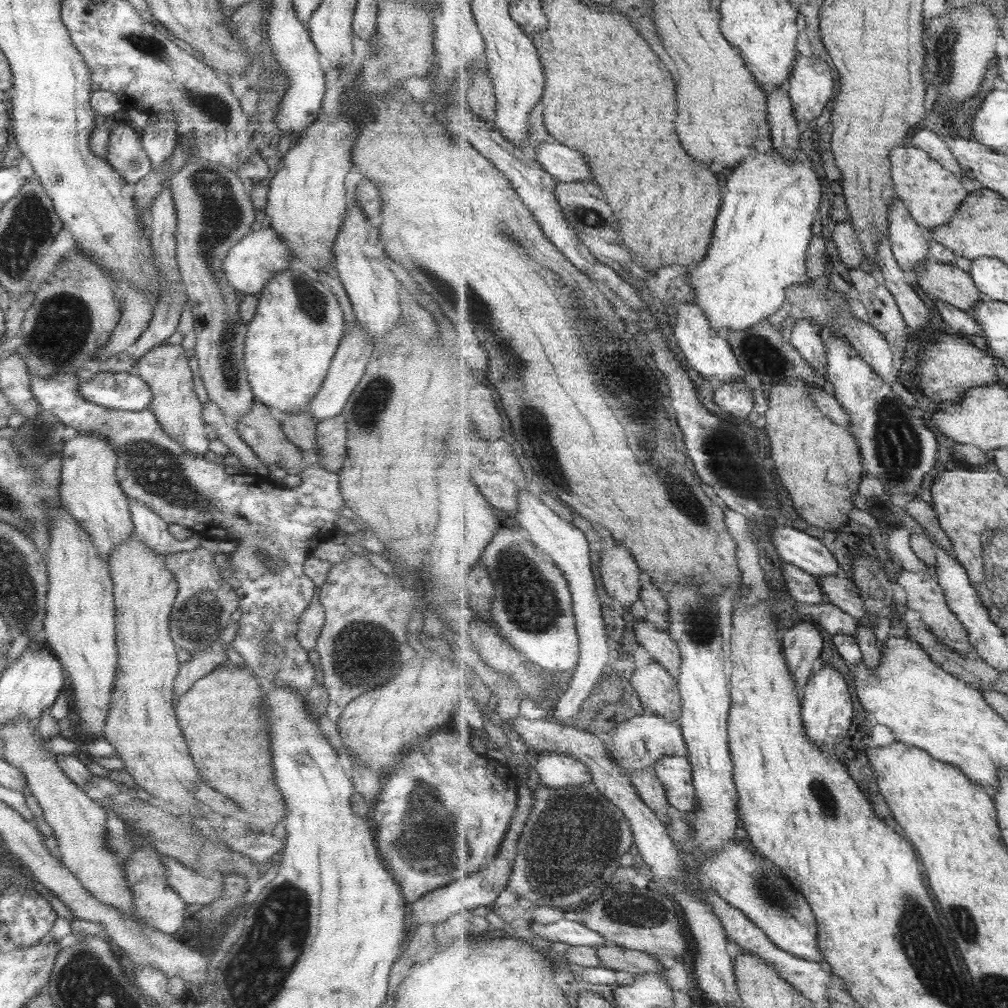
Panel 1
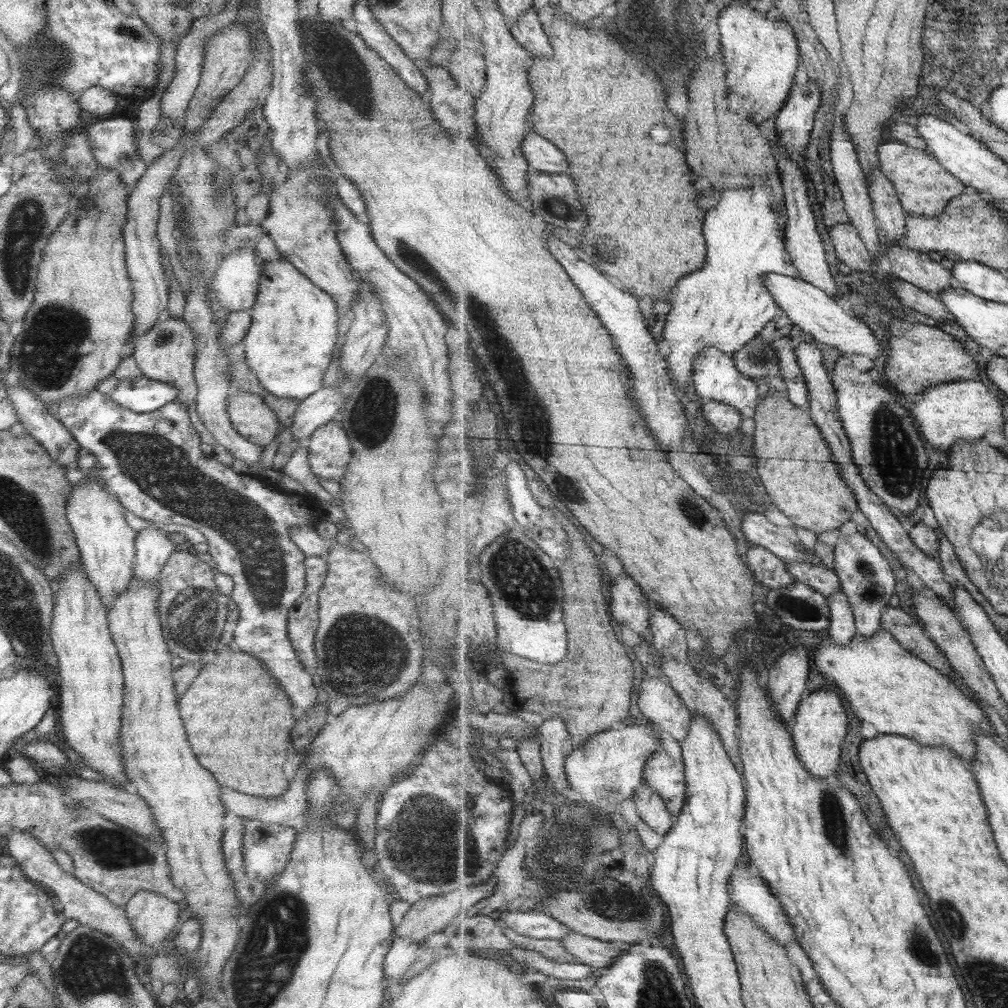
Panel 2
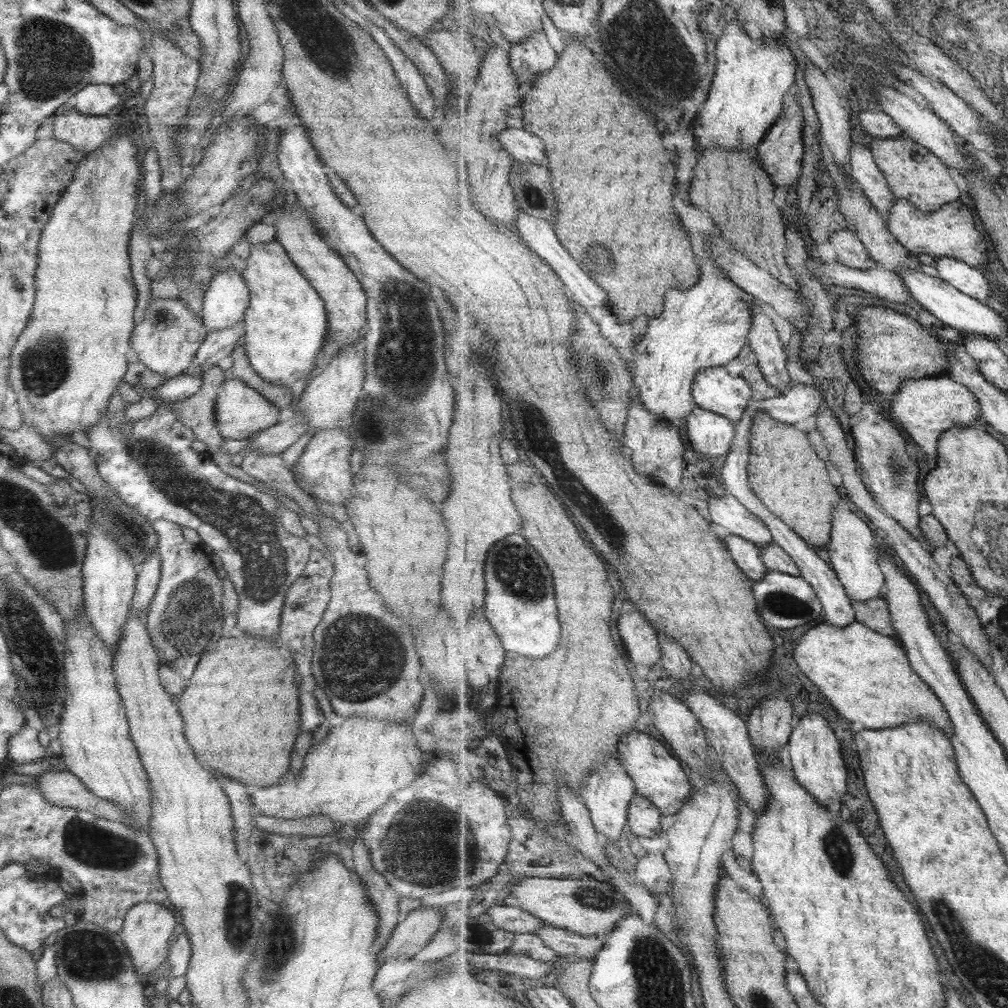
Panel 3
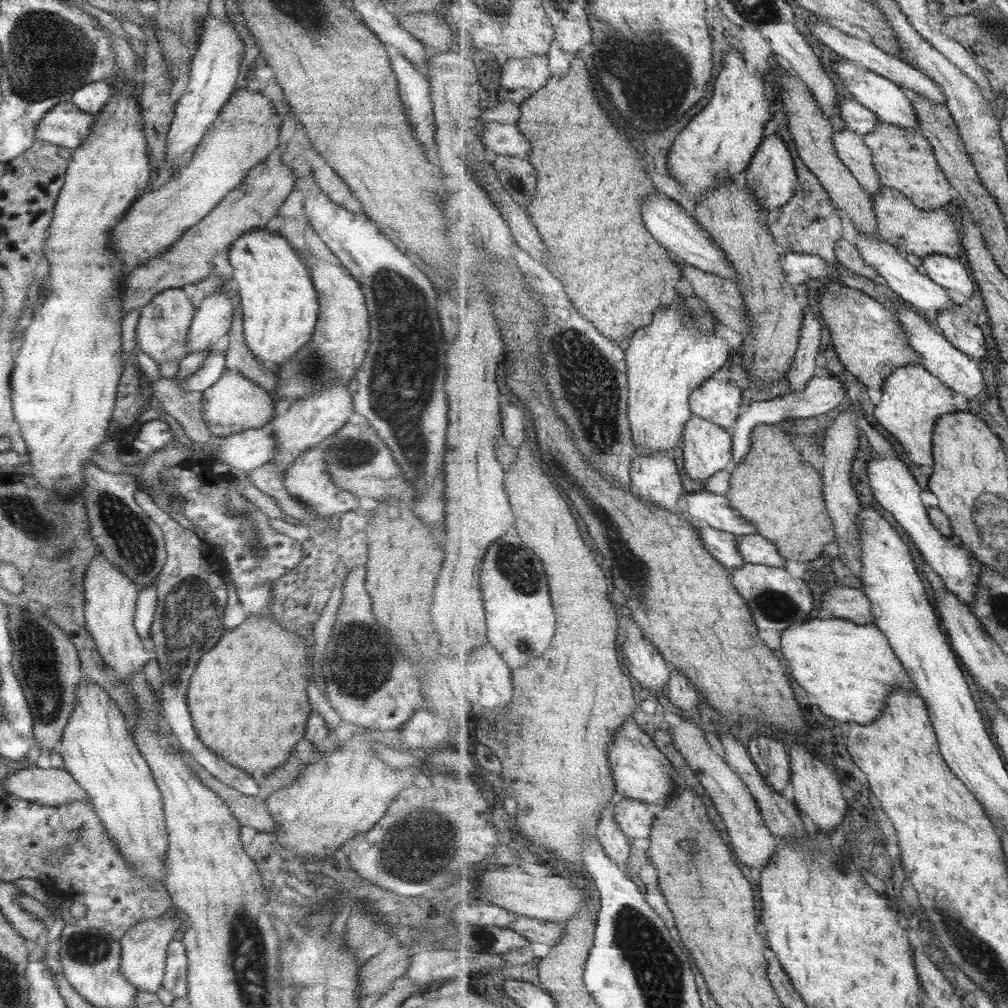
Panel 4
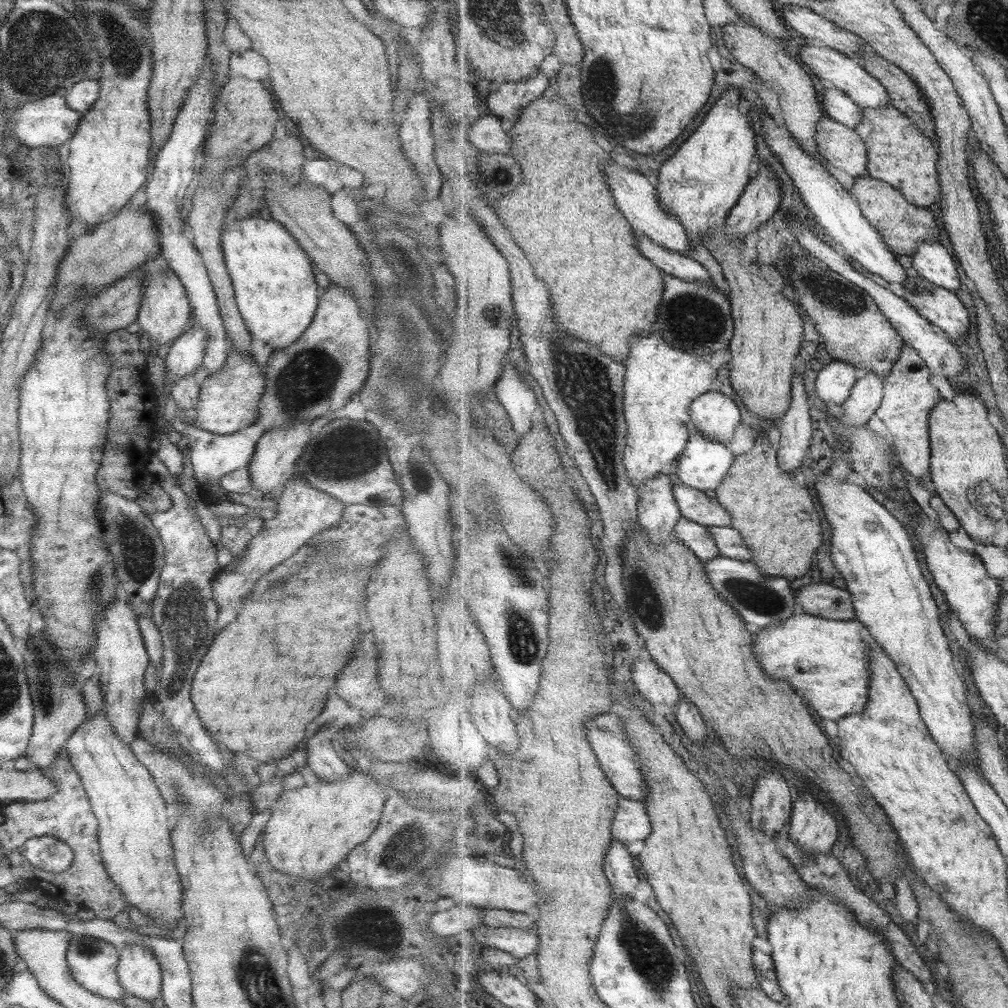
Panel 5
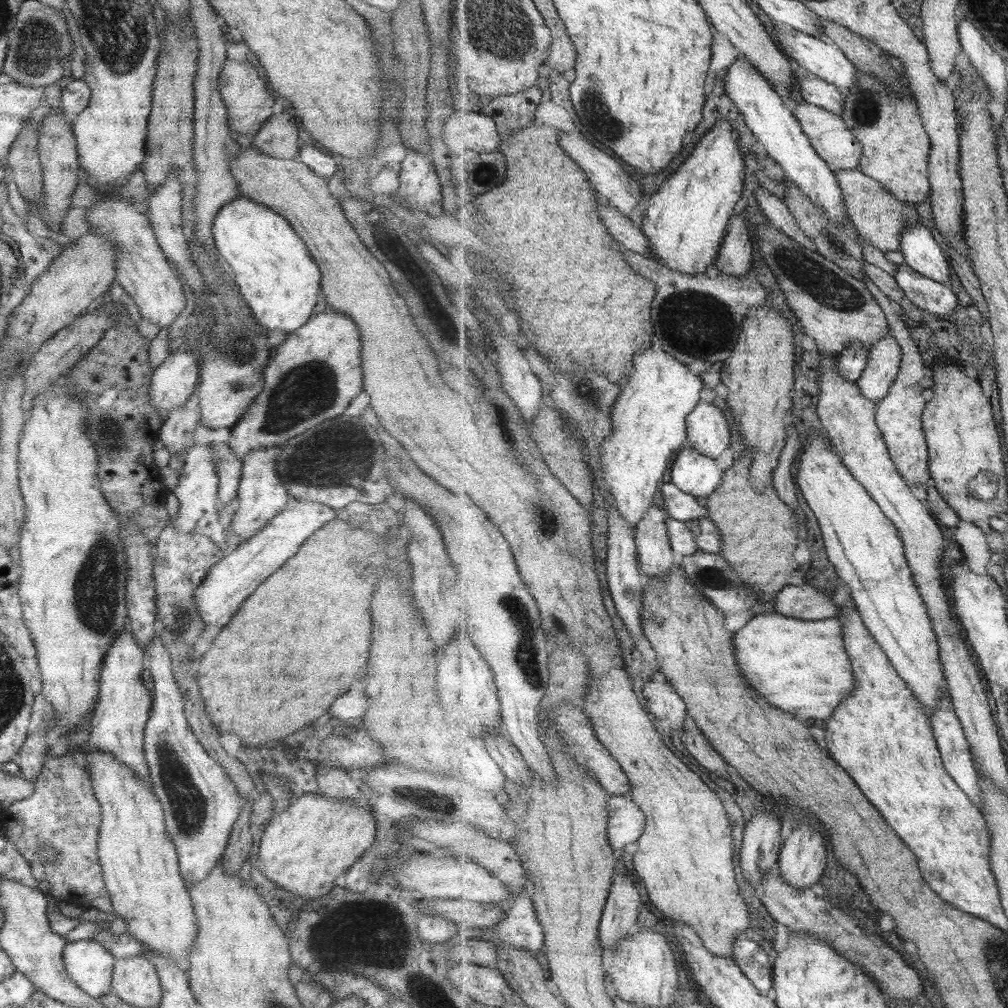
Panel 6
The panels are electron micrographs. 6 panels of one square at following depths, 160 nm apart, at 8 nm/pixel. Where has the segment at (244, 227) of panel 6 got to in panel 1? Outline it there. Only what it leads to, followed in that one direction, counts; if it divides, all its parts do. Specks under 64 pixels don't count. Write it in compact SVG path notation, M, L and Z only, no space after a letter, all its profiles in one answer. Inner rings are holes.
M285 268L281 272L270 276L270 279L267 280L264 285L265 286L263 286L261 293L257 295L257 304L253 318L246 324L246 335L244 338L244 347L242 352L242 366L246 370L248 385L250 386L254 401L268 406L277 415L305 411L306 406L317 392L317 389L321 386L321 383L325 378L329 363L331 362L333 353L337 348L340 338L342 337L342 310L339 310L340 306L337 306L336 298L329 290L327 290L327 288L323 287L320 282L310 279L307 275L303 274L303 272Z

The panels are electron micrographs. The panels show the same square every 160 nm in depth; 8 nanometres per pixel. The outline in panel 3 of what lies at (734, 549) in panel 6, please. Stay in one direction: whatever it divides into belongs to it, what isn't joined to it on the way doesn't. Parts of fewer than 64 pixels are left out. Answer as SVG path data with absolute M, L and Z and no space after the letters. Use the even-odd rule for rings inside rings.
M760 412L754 416L751 430L751 456L748 466L749 483L759 501L773 511L777 518L786 522L813 548L826 548L830 543L831 531L835 520L835 508L846 496L839 494L837 486L826 479L825 462L819 458L815 446L809 440L807 429L800 425L787 424L775 420L770 414Z

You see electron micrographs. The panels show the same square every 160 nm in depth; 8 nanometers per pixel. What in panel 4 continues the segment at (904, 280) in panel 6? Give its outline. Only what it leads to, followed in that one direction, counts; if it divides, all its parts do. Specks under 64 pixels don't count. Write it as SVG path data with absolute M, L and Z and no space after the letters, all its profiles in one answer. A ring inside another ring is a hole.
M966 306L939 313L936 322L942 333L971 358L981 362L987 356L987 342L983 330L974 321L973 313Z

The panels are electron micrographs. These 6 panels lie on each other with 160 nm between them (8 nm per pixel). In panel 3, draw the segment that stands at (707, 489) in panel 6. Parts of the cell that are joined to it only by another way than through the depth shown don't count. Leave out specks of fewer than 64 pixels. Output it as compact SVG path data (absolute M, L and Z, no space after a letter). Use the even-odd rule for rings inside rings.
M699 406L686 418L686 435L692 449L702 456L723 456L732 449L736 423Z

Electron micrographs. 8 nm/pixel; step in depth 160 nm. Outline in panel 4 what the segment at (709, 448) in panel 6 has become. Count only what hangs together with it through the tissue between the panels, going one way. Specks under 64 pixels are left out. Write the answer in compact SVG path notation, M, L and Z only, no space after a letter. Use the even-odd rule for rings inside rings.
M709 378L690 396L694 416L710 419L711 422L732 430L743 413L743 393L734 382L721 383Z

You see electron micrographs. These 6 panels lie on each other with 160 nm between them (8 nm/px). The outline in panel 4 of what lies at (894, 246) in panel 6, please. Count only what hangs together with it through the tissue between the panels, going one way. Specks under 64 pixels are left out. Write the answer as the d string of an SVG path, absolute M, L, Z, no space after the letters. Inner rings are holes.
M888 186L881 187L880 193L873 197L880 238L894 244L903 254L911 253L921 259L932 254L944 254L953 258L964 255L959 226L957 222L953 222L953 216L949 214L947 207L923 210L906 194Z

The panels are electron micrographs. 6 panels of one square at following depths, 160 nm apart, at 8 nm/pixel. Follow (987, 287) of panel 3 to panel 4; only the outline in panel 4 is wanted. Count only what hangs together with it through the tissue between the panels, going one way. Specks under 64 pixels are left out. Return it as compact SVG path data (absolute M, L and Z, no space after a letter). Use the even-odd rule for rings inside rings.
M932 254L922 259L922 266L929 278L943 288L951 288L965 297L970 297L977 290L978 283L963 260L944 254Z

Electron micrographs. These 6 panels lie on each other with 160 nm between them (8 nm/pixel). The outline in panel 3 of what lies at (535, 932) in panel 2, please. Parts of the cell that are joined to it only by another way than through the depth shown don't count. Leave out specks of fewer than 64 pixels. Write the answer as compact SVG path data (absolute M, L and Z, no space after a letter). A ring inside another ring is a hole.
M493 905L486 912L491 922L515 934L533 934L545 922L520 907Z

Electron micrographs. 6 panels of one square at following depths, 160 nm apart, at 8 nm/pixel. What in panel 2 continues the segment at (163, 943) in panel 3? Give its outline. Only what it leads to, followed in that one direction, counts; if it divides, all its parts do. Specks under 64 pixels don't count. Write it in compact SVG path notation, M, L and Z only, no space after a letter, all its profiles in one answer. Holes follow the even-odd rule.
M138 890L132 894L122 909L142 946L155 946L163 942L167 934L179 926L179 905L148 890Z

